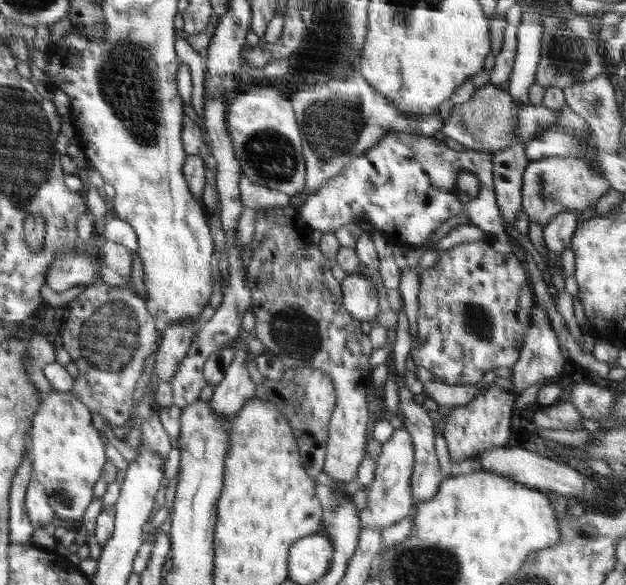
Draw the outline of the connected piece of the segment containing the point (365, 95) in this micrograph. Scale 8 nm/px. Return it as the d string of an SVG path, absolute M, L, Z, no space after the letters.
M355 71L345 83L317 83L307 91L289 95L289 100L301 132L303 158L306 162L304 189L291 196L289 203L290 207L298 210L308 196L312 196L326 181L344 171L355 158L369 152L390 131L433 136L444 124L439 114L400 112L382 93L373 89L359 71Z

